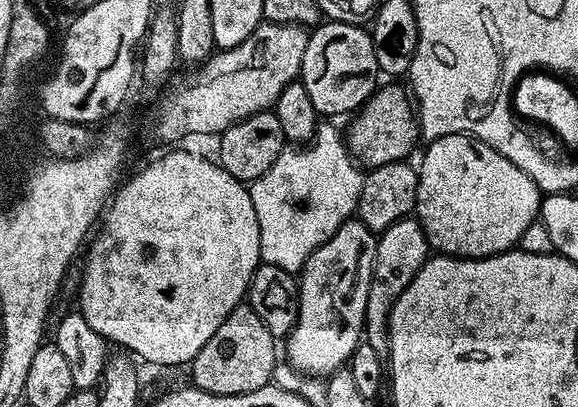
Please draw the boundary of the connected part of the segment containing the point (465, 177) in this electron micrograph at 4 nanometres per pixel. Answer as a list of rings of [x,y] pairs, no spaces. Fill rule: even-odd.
[[[451,134],[433,138],[427,143],[424,159],[418,162],[418,196],[415,217],[420,219],[428,237],[429,247],[437,255],[454,258],[489,258],[505,254],[537,221],[540,213],[541,190],[506,156],[502,156],[490,144],[473,138],[471,134]]]

